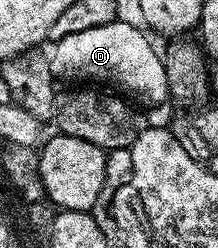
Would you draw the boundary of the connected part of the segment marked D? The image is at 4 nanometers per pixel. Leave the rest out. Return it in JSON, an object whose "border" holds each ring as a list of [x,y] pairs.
{"border":[[[118,20],[105,23],[105,27],[77,31],[77,35],[65,35],[65,39],[54,42],[55,50],[50,50],[51,74],[56,79],[63,80],[64,77],[71,81],[67,83],[98,83],[120,94],[140,97],[151,105],[159,105],[169,97],[165,67],[160,50],[151,46],[146,35],[148,36],[144,30]]]}

